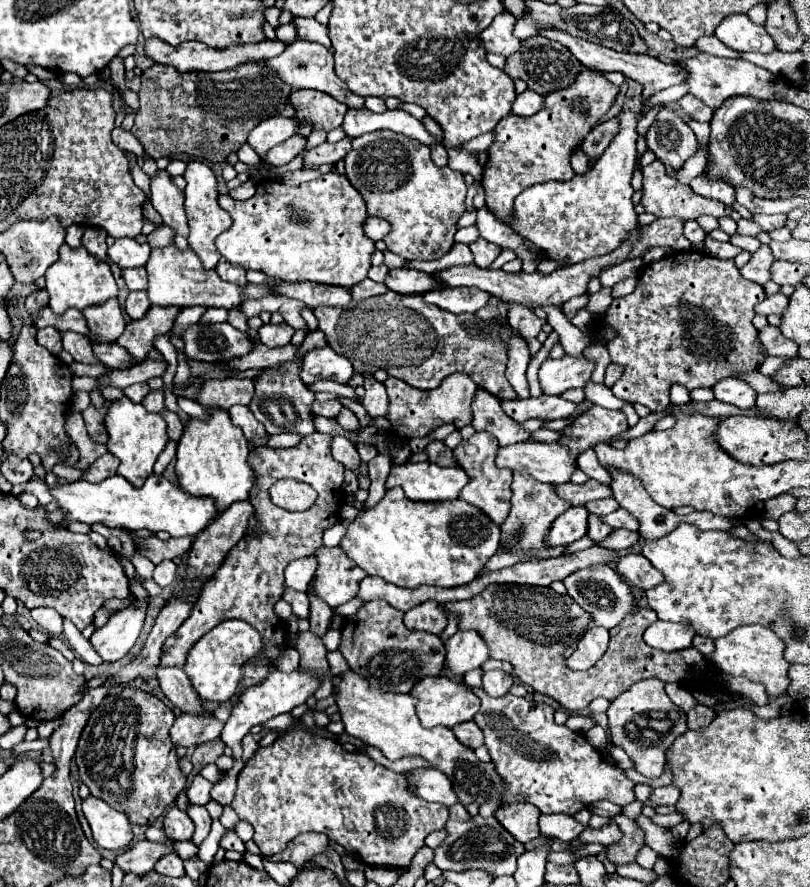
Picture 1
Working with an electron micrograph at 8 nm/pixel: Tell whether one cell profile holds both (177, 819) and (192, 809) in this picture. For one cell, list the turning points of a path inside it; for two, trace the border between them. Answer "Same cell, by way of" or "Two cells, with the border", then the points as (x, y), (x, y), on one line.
Two cells, with the border (186, 812), (189, 815), (189, 818), (193, 820), (193, 824), (195, 824), (195, 831), (192, 837), (192, 841)

